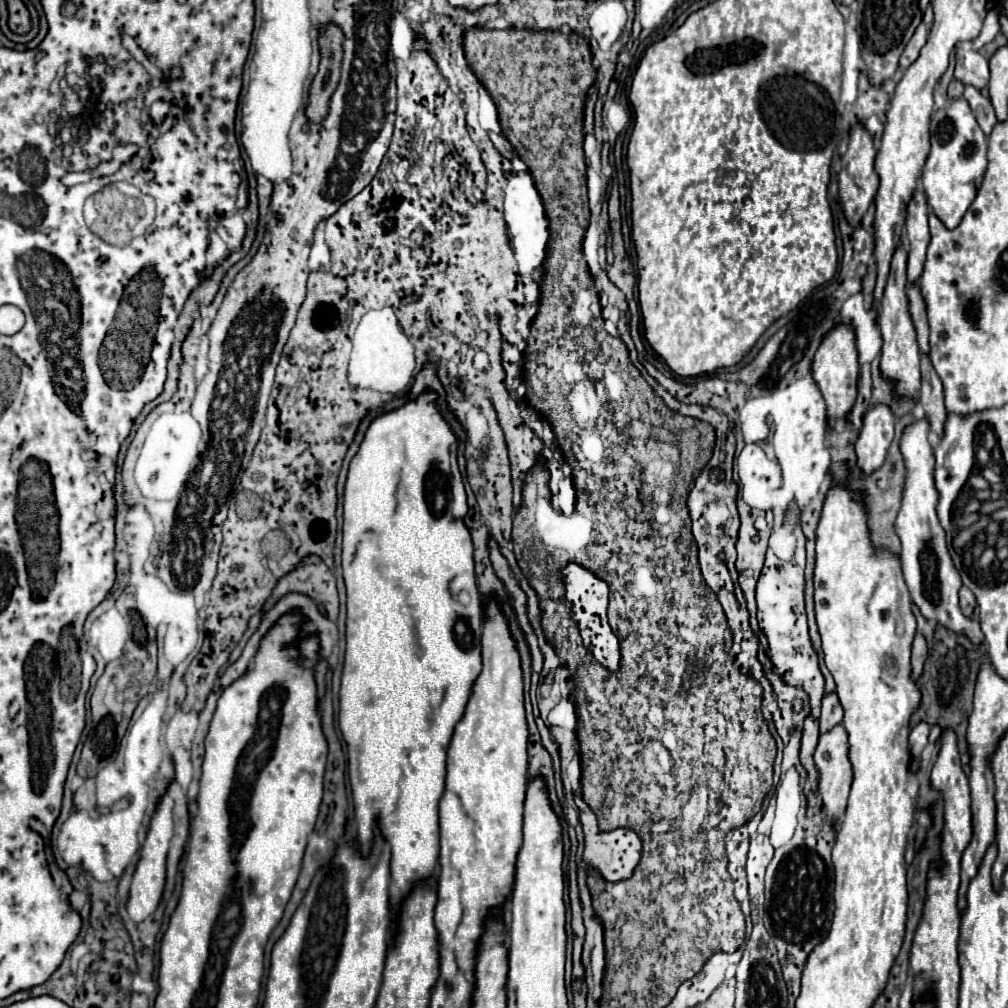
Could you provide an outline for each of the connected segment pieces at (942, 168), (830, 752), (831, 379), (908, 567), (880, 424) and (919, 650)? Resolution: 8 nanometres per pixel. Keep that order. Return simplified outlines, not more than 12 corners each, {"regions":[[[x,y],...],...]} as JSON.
{"regions":[[[969,104],[931,116],[923,188],[953,230],[977,196],[987,138]],[[841,724],[819,736],[817,792],[829,822],[847,806],[853,780]],[[851,326],[823,338],[811,376],[829,420],[853,408],[859,360]],[[929,424],[901,436],[907,464],[897,516],[905,584],[921,614],[973,644],[937,522]],[[873,406],[855,442],[859,470],[879,470],[893,440],[893,412]],[[917,634],[911,648],[911,680],[919,680],[927,644]]]}

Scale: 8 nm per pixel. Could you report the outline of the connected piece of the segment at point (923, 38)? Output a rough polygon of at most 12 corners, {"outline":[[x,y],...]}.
{"outline":[[925,24],[917,26],[913,38],[901,54],[899,68],[917,60],[927,42]]}

